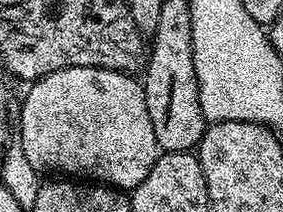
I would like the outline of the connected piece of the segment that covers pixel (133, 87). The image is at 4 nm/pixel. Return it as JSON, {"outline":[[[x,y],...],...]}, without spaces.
{"outline":[[[72,66],[63,68],[59,72],[51,72],[47,76],[38,78],[36,82],[28,87],[25,99],[21,102],[21,135],[19,141],[23,148],[23,153],[27,155],[27,160],[31,160],[31,168],[39,172],[54,170],[57,176],[76,176],[81,180],[92,180],[97,184],[108,184],[122,192],[131,192],[143,180],[147,180],[147,172],[157,162],[159,157],[159,147],[155,140],[155,128],[151,128],[151,112],[147,112],[147,96],[144,85],[137,82],[132,73],[123,70],[108,70],[107,68],[95,68],[94,66]]]}

